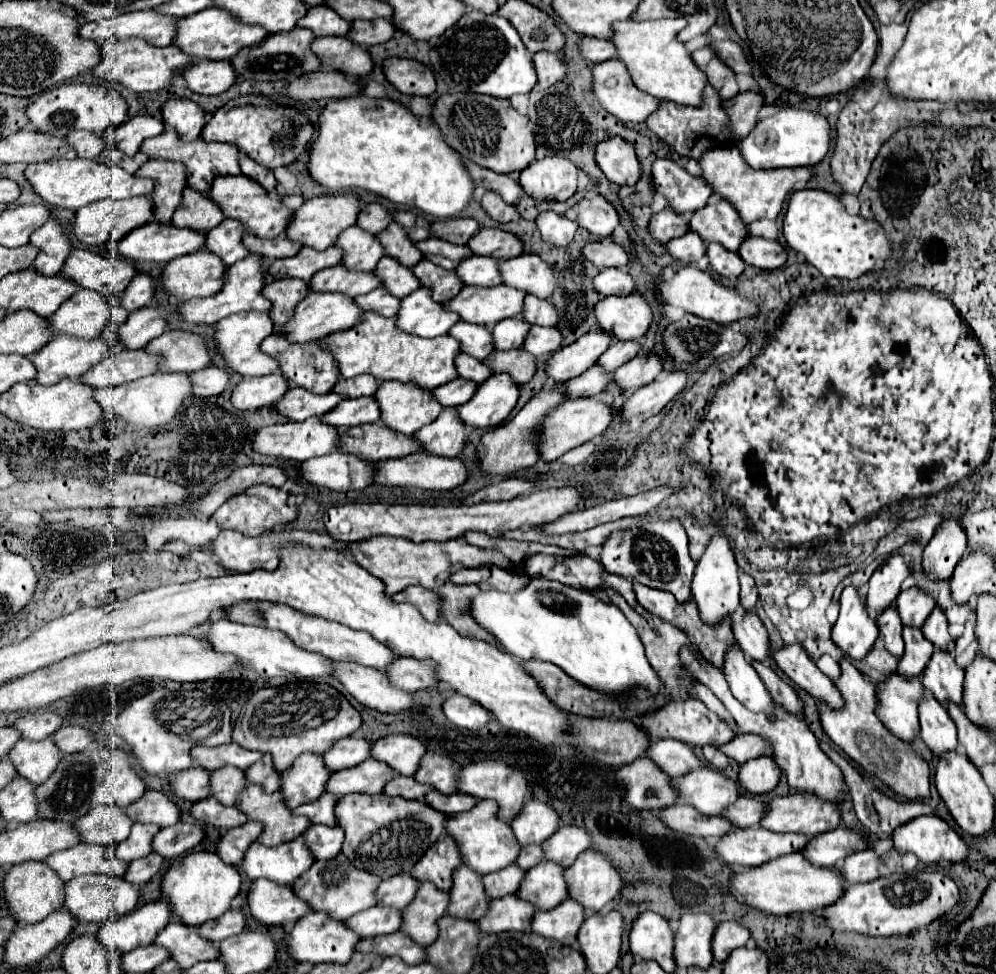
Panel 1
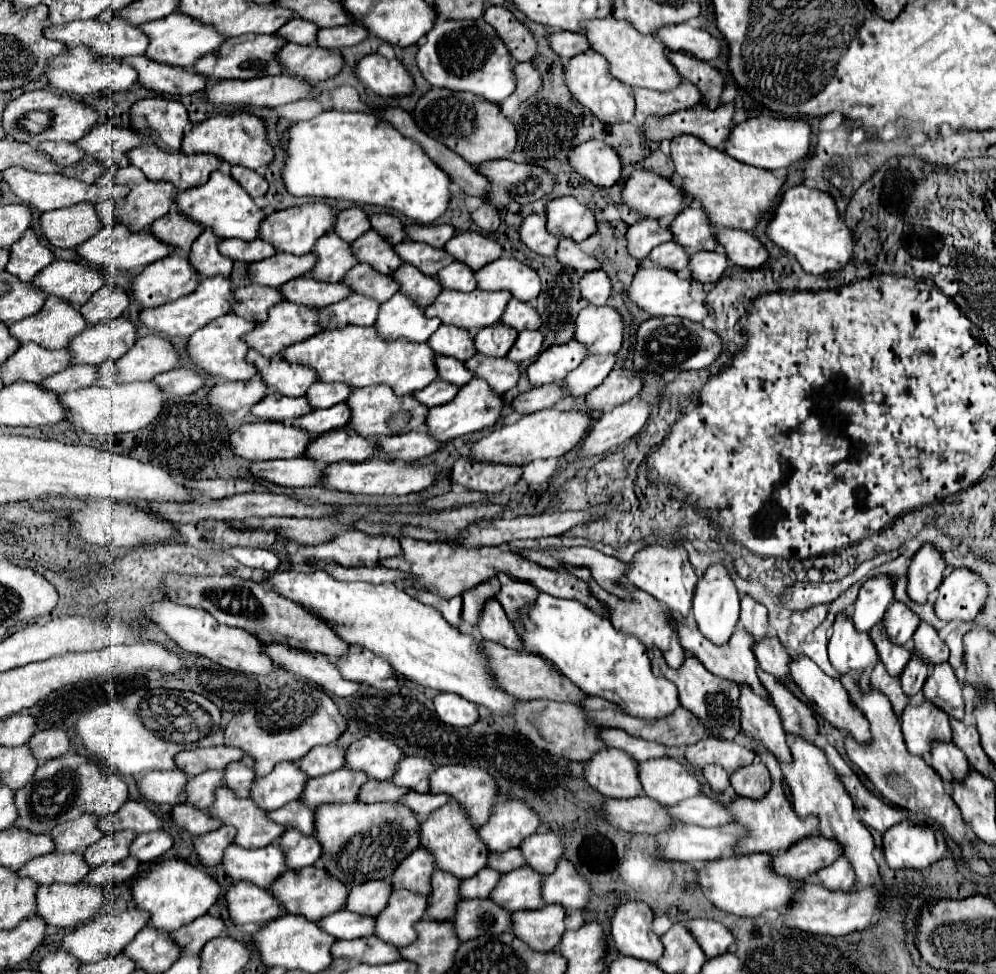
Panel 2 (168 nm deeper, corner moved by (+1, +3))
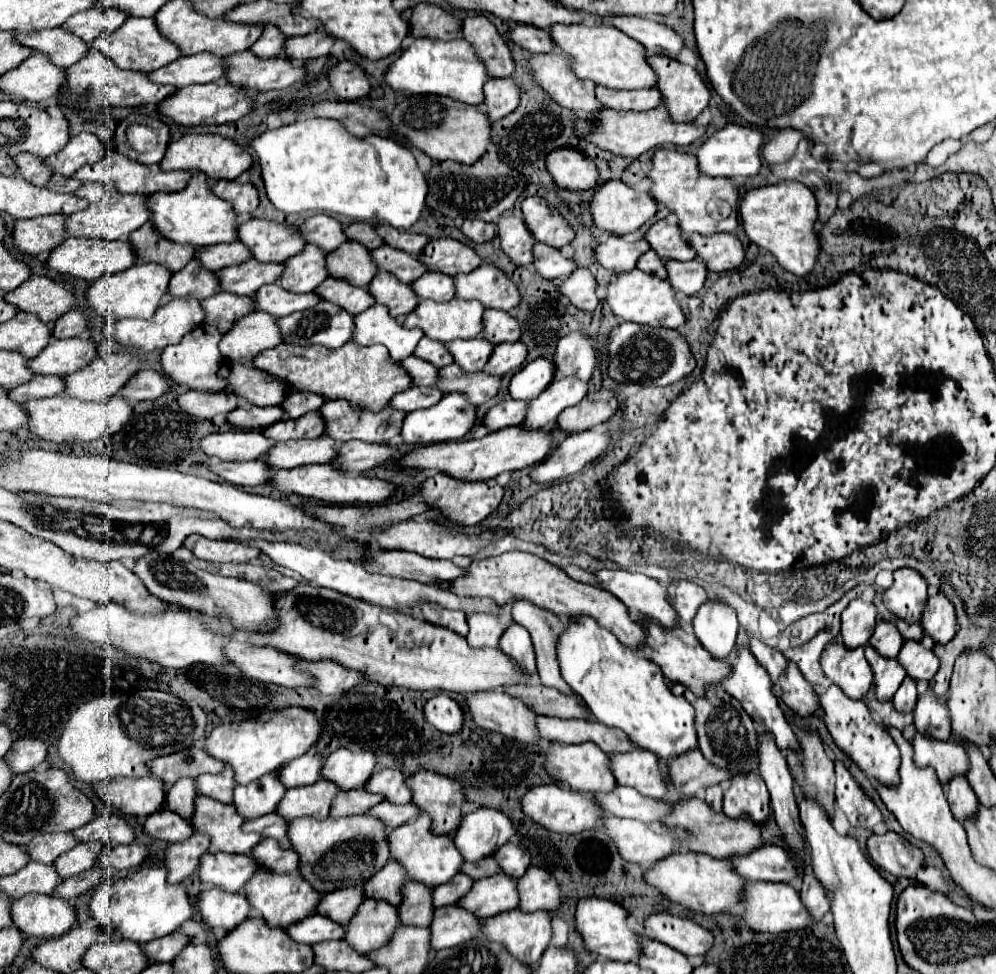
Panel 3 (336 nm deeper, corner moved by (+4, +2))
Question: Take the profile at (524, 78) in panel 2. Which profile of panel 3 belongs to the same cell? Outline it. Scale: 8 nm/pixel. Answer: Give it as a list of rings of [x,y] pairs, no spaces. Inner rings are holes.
[[[512,77],[488,79],[484,85],[484,95],[484,107],[492,121],[506,117],[520,105],[520,87]]]

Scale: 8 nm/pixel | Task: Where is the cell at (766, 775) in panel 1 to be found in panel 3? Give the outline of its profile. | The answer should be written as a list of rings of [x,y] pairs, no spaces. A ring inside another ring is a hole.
[[[738,773],[730,779],[730,787],[724,793],[724,813],[728,817],[748,815],[748,819],[756,819],[756,823],[764,823],[770,815],[770,795],[766,783],[760,779],[758,773]]]

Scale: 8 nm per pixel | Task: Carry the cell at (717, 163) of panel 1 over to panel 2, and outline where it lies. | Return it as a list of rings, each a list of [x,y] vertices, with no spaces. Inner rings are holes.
[[[675,136],[671,140],[673,174],[681,176],[681,190],[685,196],[701,202],[711,226],[753,230],[759,214],[769,210],[781,190],[785,178],[777,178],[773,172],[745,166],[721,150],[715,150],[695,136]]]

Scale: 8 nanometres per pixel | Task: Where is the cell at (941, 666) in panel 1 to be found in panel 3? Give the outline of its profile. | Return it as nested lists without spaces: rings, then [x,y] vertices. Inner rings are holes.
[[[928,687],[922,695],[918,695],[918,703],[914,709],[914,725],[918,731],[932,731],[932,735],[940,735],[942,739],[950,739],[950,713],[946,703],[940,703],[936,693]]]

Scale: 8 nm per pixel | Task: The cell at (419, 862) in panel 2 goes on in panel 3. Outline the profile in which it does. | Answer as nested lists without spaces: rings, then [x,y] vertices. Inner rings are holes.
[[[390,859],[388,867],[384,867],[384,871],[380,871],[380,875],[376,875],[376,879],[370,879],[368,885],[364,885],[366,897],[374,897],[374,899],[384,899],[392,905],[402,903],[402,885],[406,881],[406,869],[396,861]]]

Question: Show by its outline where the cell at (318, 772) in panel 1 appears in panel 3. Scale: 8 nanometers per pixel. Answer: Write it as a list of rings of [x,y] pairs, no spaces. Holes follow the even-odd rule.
[[[268,773],[248,785],[236,785],[234,805],[238,807],[240,815],[244,815],[244,819],[256,819],[276,811],[284,793],[286,787],[282,785],[278,773]]]

